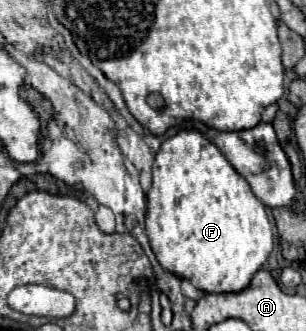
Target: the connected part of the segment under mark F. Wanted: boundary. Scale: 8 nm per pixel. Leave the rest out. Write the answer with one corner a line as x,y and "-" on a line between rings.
196,130
178,132
162,142
156,154
152,186
146,194
146,234
160,266
182,280
190,280
202,292
240,292
272,252
272,226
264,204
224,154

